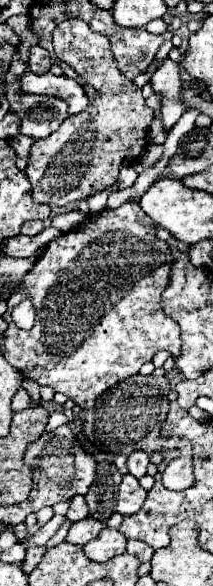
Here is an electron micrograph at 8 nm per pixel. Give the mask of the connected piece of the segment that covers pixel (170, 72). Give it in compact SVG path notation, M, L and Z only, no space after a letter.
M171 59L163 61L163 65L151 77L151 87L161 103L163 129L165 133L169 133L185 113L185 105L181 99L181 67Z

